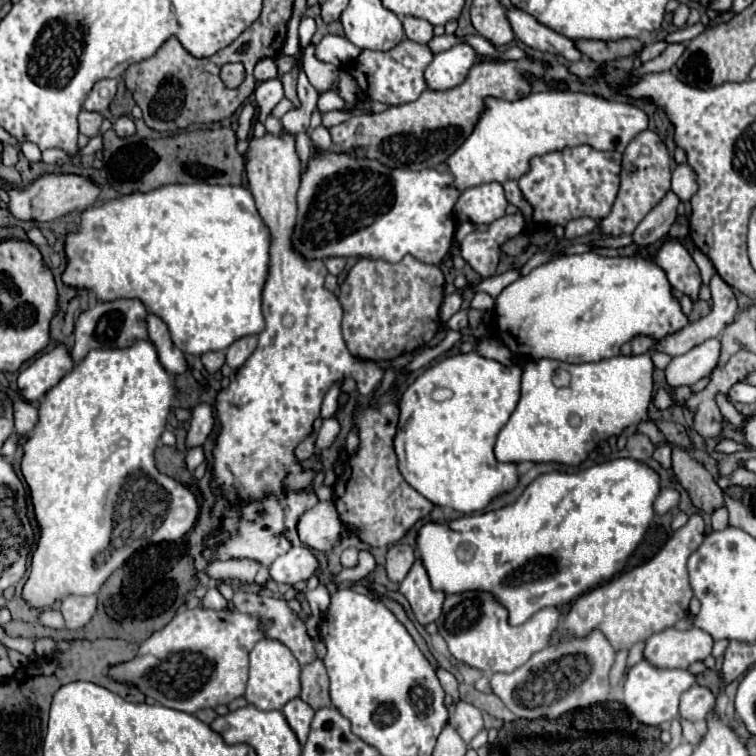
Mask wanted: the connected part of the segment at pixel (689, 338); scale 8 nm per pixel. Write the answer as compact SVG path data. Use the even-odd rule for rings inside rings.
M714 275L712 281L710 281L710 289L712 289L712 309L710 309L710 313L706 317L686 325L678 333L668 335L662 341L658 341L656 343L658 351L664 351L672 357L684 355L686 351L704 343L706 339L720 337L724 333L726 325L734 323L734 319L738 315L738 303L736 303L732 287L728 283L724 283L718 275Z

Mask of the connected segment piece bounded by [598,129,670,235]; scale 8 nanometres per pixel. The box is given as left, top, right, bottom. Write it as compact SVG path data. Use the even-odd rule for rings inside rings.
M642 131L622 153L622 173L620 173L620 191L612 205L610 215L600 219L598 227L604 235L630 235L636 225L662 201L670 191L670 155L662 139L654 131Z

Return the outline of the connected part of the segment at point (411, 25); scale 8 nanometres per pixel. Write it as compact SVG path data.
M404 17L404 33L408 39L412 39L416 43L428 43L434 37L432 25L428 21L422 21L416 17Z

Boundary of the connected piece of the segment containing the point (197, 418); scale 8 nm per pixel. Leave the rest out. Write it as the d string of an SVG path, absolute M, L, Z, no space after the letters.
M200 403L200 405L194 409L194 417L192 417L192 421L190 421L190 431L188 431L188 437L186 437L188 449L190 449L190 447L196 447L196 445L202 445L202 443L210 437L212 429L214 429L212 405Z

